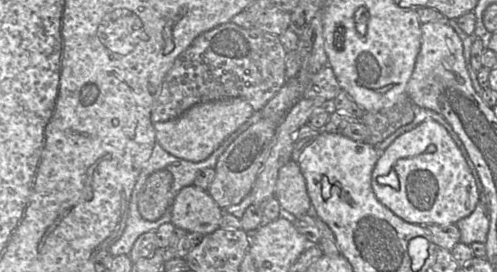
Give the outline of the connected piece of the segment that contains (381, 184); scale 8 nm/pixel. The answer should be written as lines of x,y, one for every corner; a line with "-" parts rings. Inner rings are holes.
427,120
397,137
382,153
372,172
376,198
404,221
418,225
456,224
479,202
475,179
445,127

